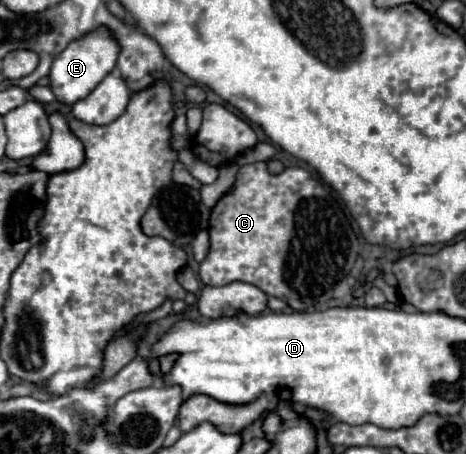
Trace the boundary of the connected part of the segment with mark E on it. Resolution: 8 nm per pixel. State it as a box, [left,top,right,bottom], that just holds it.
[50,27,118,103]

